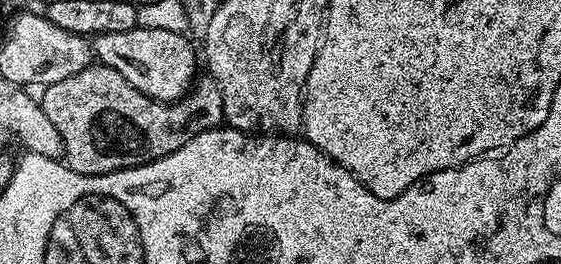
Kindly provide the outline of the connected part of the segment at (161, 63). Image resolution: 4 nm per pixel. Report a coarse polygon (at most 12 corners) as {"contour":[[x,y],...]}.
{"contour":[[95,34],[92,54],[155,102],[190,93],[200,58],[186,34]]}

